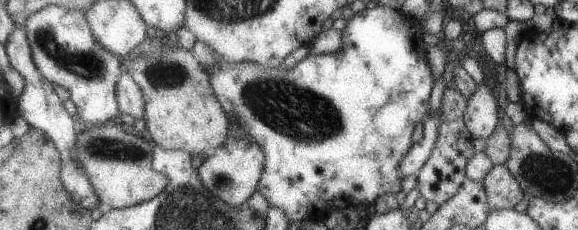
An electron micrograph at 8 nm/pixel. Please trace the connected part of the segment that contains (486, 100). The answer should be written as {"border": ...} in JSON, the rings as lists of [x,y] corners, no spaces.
{"border":[[[479,85],[469,97],[465,112],[465,123],[470,134],[475,138],[490,138],[503,119],[502,105],[496,101],[494,91],[488,85]]]}

